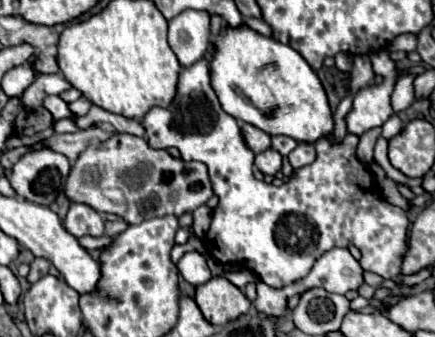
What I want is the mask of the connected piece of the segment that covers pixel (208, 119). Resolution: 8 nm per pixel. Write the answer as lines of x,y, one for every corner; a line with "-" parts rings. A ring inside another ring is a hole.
206,58
198,60
190,68
180,72
178,90
170,106
154,106
142,118
142,126
146,130
146,142
150,148
178,148
182,160
198,160
206,164
210,180
214,180
214,194
218,196
218,206
212,212
210,228
204,236
204,246
214,260
236,260
248,262
250,270
270,288
284,288
300,278
304,278
314,260
334,248
348,246
352,242
362,252
362,268
370,270
382,278
396,278
400,272
402,256
406,252
406,212
398,206
388,204
378,184
374,182
368,168
356,158
358,138
346,134
342,144
334,144
332,138
318,140
318,156
316,162
294,172
294,178
286,180
282,186
266,184
264,180
256,180
254,176
254,152
248,148
242,128
238,120
226,114
220,106
220,100
210,84
210,62

